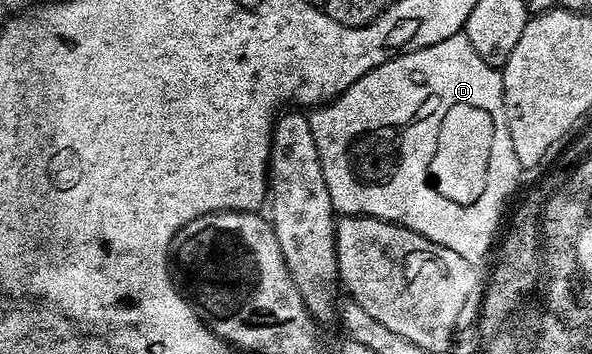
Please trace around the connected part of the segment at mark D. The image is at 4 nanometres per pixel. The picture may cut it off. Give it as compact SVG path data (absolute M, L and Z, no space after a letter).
M465 33L453 35L424 49L394 56L387 63L382 63L376 69L364 73L364 77L360 77L351 87L344 89L344 93L337 99L313 108L308 118L312 137L316 137L316 149L320 153L324 169L324 182L328 184L332 205L339 216L370 215L373 219L398 223L428 237L428 241L436 241L436 245L444 245L444 249L452 249L452 253L460 253L464 261L475 265L481 264L481 259L489 253L490 246L494 243L494 234L497 233L498 222L502 219L502 206L505 205L506 198L517 189L518 178L524 175L524 168L518 164L516 149L512 149L512 137L508 133L502 72L482 60L480 53L472 49L472 41L468 41Z

